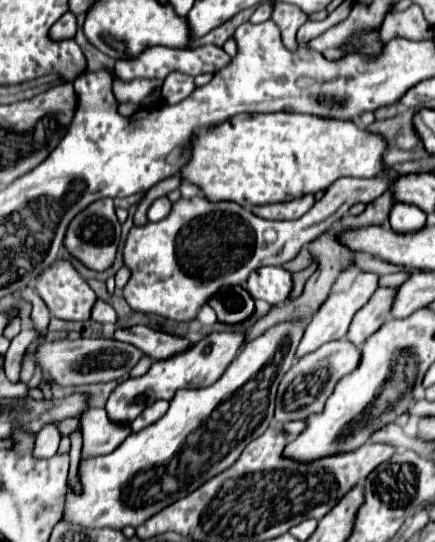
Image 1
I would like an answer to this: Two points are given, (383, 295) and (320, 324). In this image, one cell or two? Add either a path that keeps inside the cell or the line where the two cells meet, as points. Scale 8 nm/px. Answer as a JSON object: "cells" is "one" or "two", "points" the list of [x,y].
{"cells":"two","points":[[346,338],[355,313],[367,304],[367,301],[373,296],[378,287]]}

